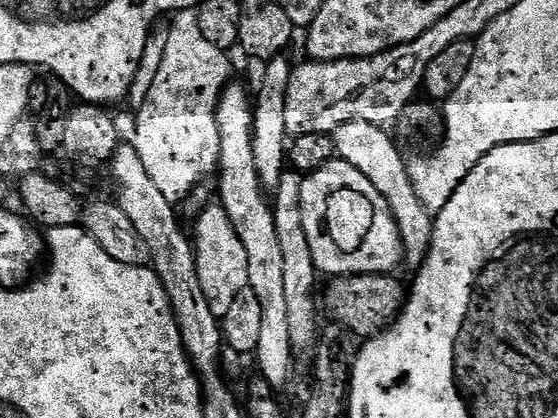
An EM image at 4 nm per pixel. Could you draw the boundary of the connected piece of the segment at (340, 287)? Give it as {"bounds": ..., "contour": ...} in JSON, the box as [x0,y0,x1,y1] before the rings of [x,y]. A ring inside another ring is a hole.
{"bounds":[322,273,406,339],"contour":[[[354,273],[351,277],[333,277],[327,283],[328,290],[323,290],[322,305],[328,308],[331,320],[348,329],[360,339],[367,339],[387,329],[406,300],[406,289],[395,281],[395,276],[387,273]],[[360,336],[360,337],[359,337]]]}

